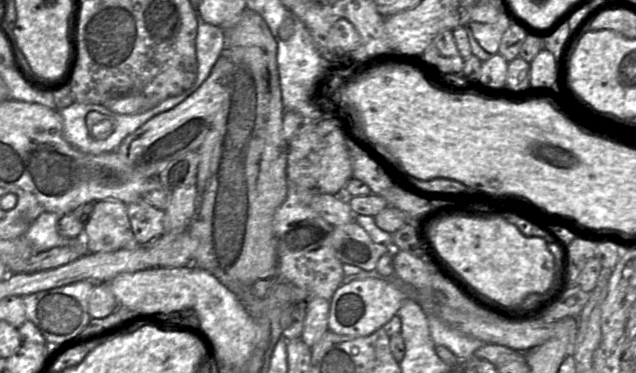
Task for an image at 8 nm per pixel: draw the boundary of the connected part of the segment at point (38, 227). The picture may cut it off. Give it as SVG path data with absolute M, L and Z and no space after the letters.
M42 212L32 222L24 238L30 245L33 254L76 243L76 238L67 238L59 233L60 218L61 216L55 213Z

